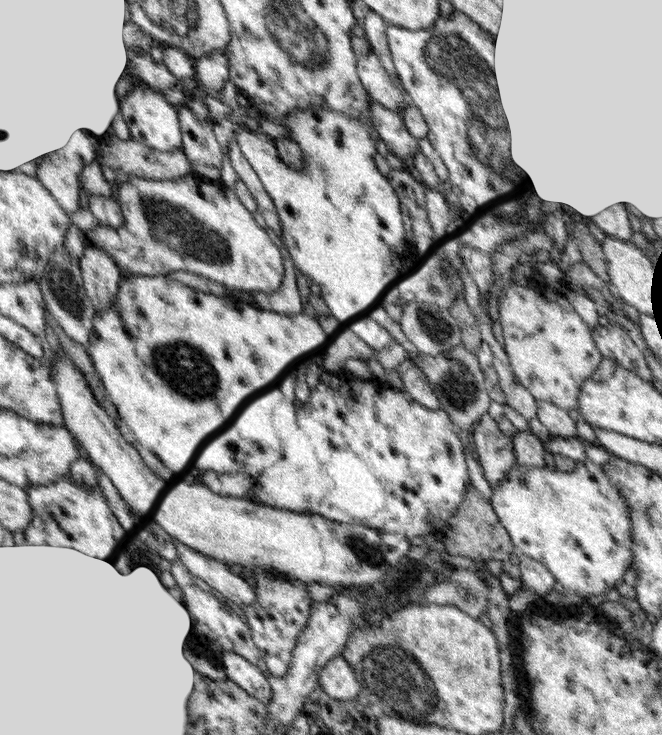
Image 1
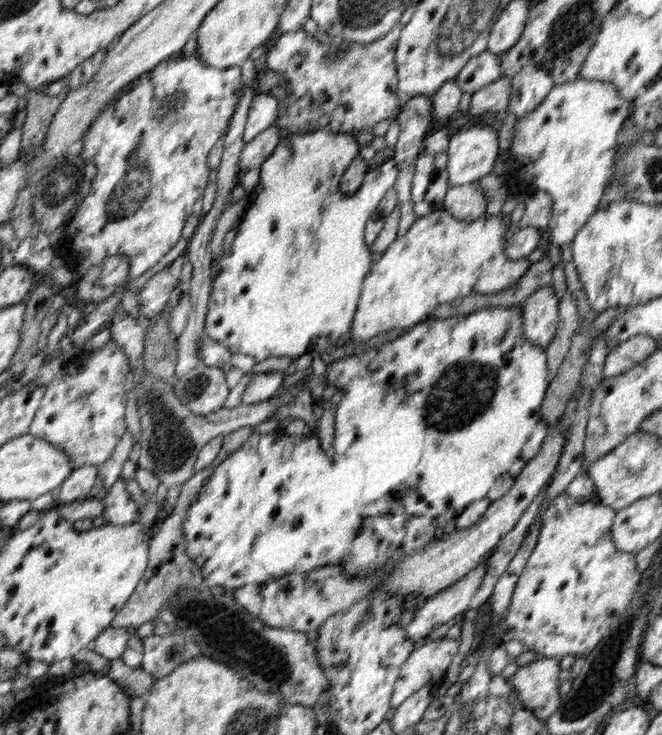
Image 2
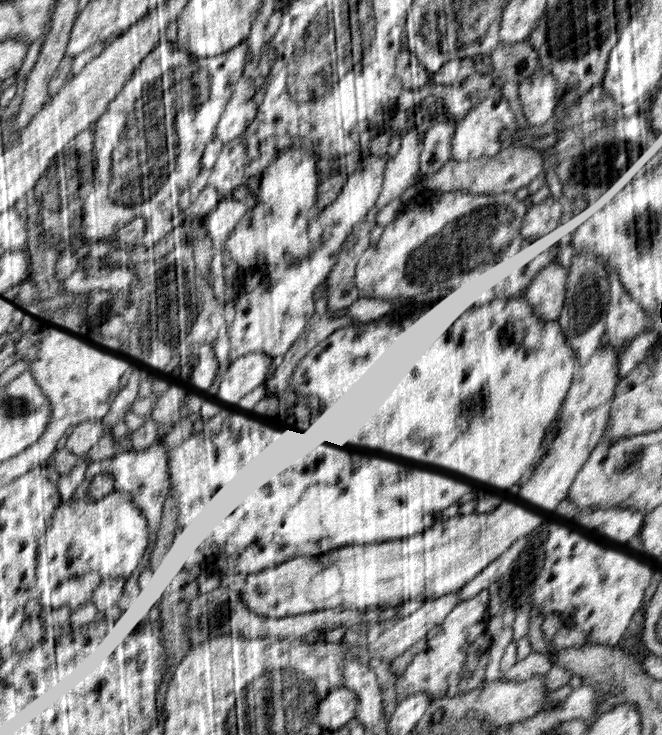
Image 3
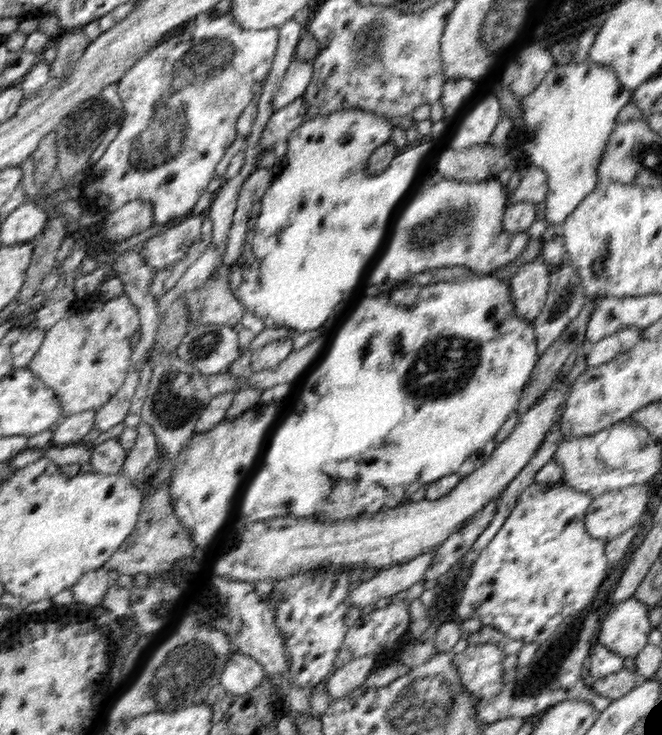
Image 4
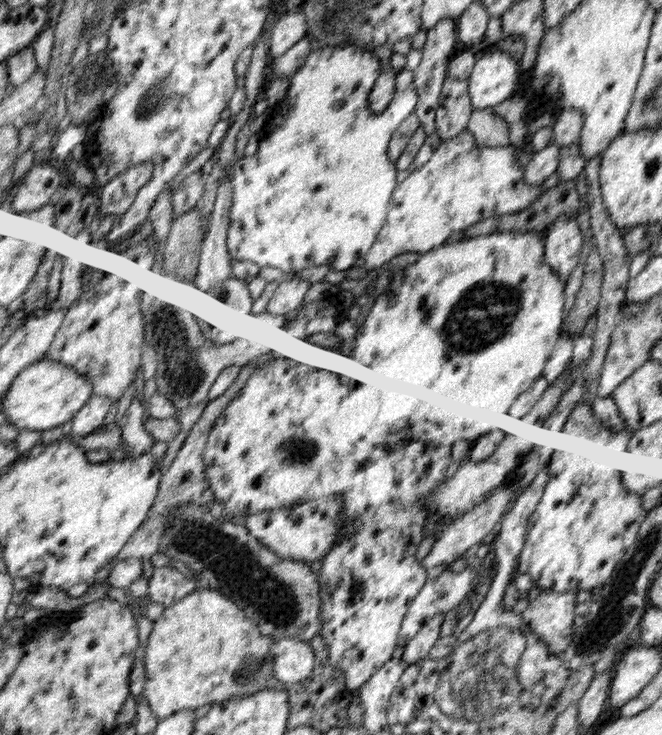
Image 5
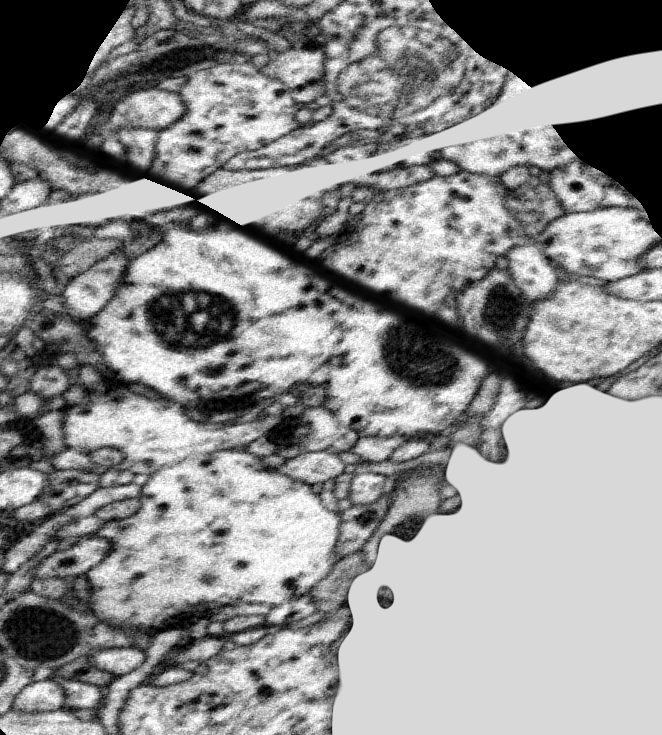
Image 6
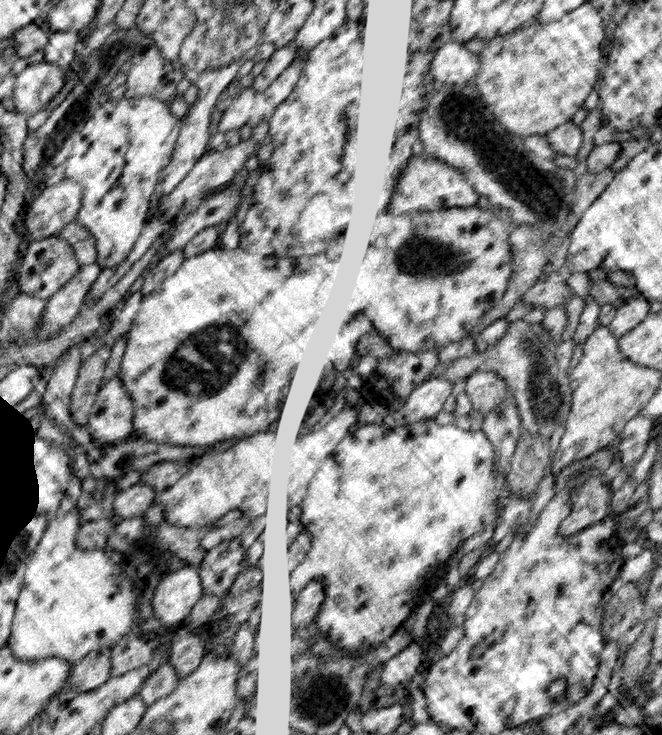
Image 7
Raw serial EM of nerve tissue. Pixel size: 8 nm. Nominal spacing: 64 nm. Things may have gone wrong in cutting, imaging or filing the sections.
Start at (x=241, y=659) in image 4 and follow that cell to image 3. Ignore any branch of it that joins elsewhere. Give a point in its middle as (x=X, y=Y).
(x=340, y=706)

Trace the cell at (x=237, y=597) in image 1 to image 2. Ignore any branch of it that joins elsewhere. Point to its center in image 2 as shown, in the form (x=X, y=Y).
(x=448, y=605)

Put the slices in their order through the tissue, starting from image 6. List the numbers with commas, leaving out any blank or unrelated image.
6, 7, 5, 2, 4, 1, 3

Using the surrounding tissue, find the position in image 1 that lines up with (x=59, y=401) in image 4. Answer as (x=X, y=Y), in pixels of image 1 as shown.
(x=570, y=393)

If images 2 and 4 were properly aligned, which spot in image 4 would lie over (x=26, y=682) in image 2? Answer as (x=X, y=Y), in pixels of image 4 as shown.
(x=2, y=618)

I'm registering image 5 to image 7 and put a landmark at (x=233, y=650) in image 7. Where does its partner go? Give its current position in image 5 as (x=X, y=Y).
(x=429, y=32)

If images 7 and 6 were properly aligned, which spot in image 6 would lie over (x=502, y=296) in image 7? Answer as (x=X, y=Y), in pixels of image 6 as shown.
(x=445, y=425)

